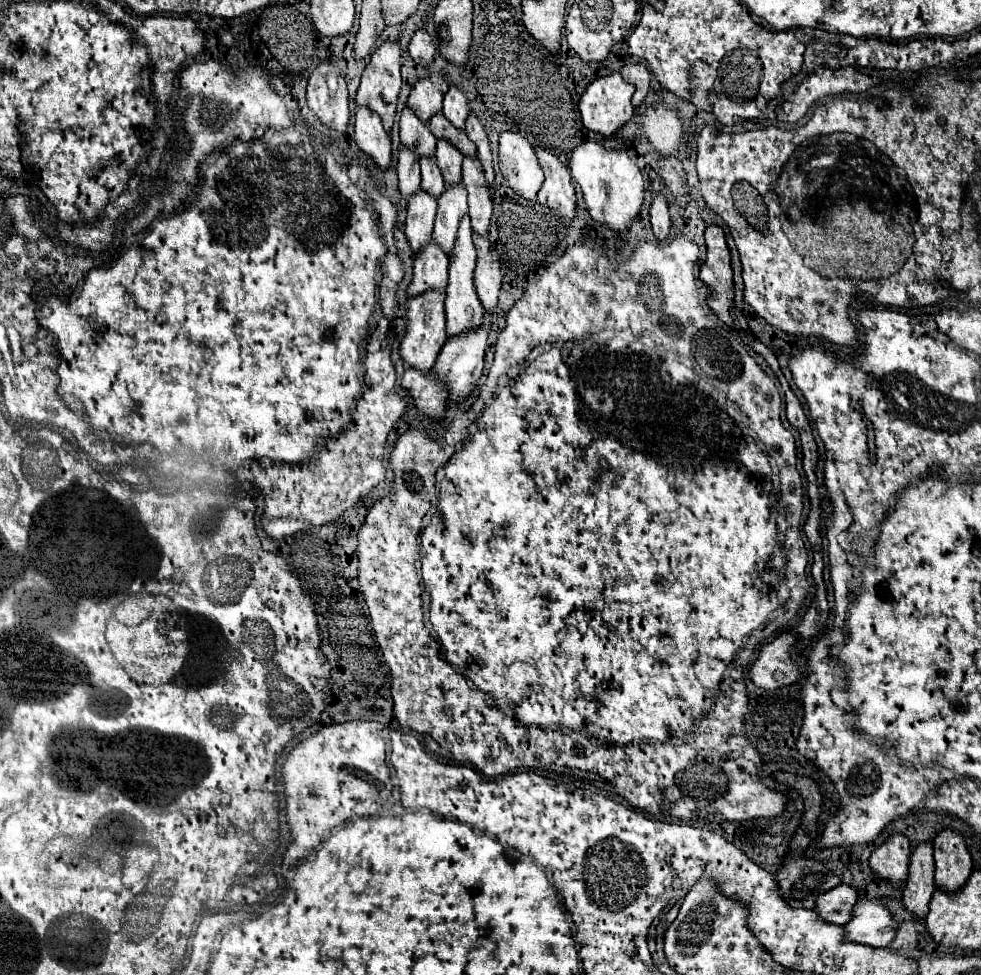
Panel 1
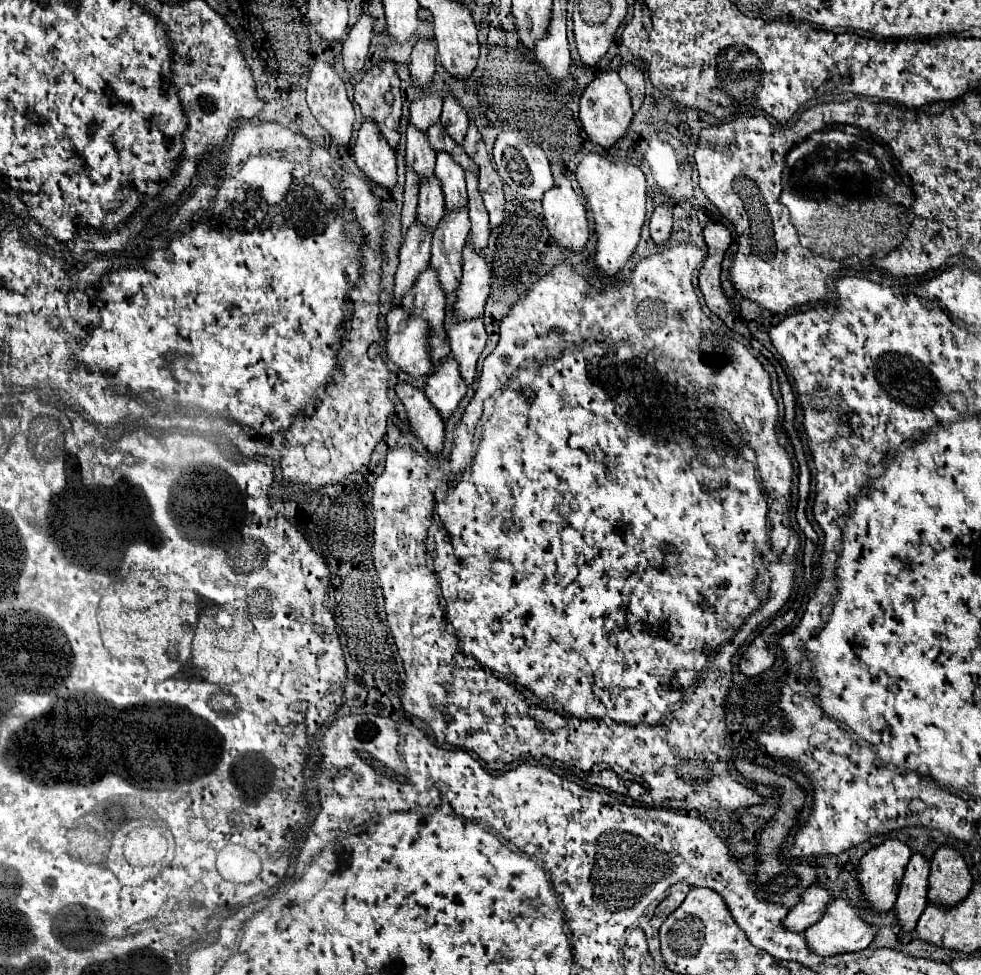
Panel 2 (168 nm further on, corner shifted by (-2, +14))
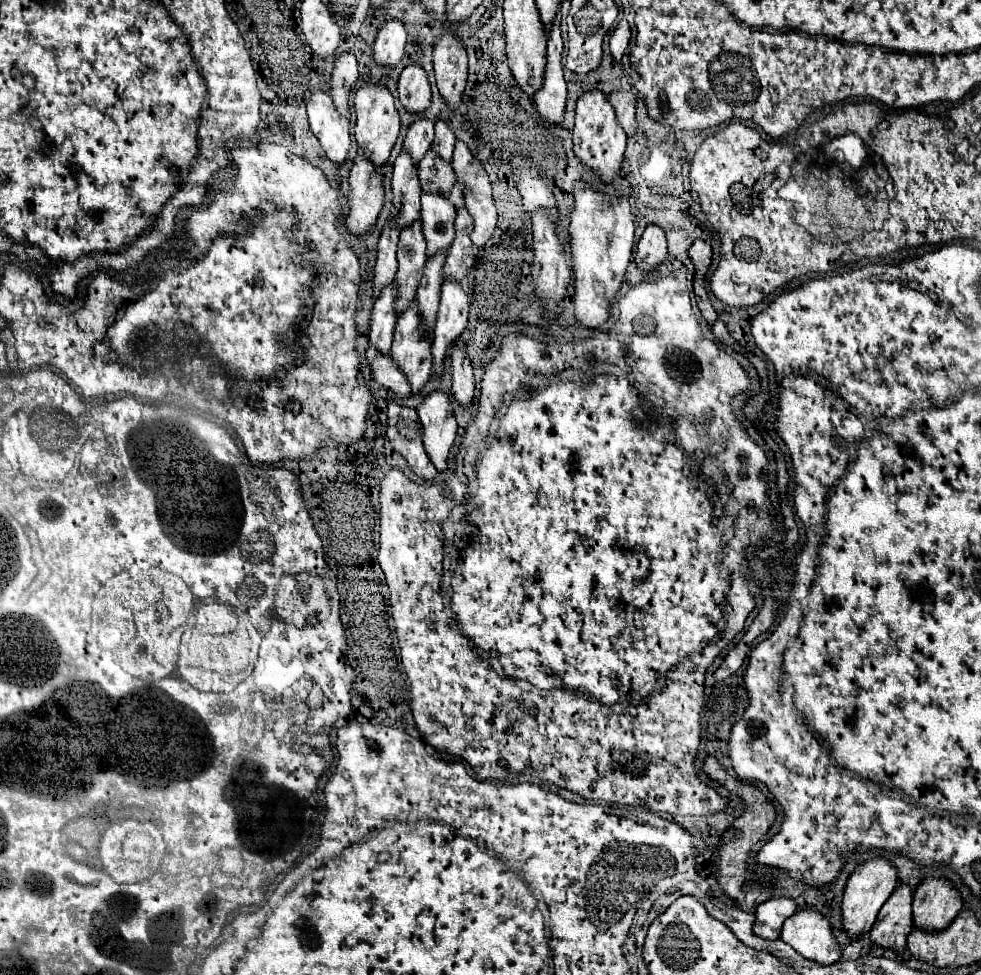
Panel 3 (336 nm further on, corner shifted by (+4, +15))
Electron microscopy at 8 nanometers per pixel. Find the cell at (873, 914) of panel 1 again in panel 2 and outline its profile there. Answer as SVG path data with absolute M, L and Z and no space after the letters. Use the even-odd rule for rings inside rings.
M844 899L830 901L828 903L828 909L822 915L822 919L818 923L810 925L804 931L804 937L808 941L808 949L812 953L816 953L816 955L822 955L822 957L832 957L832 955L850 953L850 951L862 951L862 949L866 949L870 945L870 941L874 939L874 935L876 935L876 929L870 927L868 923L864 923L858 917L856 907L852 907Z

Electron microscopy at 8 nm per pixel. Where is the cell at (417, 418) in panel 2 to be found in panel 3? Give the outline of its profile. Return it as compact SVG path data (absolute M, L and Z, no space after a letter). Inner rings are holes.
M394 400L388 402L388 440L392 442L394 450L400 452L408 464L426 480L432 480L438 470L430 462L424 444L422 444L422 424L414 408L400 406Z

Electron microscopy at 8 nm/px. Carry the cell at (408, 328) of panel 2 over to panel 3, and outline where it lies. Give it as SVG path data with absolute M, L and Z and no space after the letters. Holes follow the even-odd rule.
M370 346L366 356L372 366L372 376L380 386L392 390L398 396L410 396L410 382L390 354L382 354L376 346Z

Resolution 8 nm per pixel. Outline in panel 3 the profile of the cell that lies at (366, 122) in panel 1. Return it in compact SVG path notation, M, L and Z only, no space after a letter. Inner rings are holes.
M358 150L350 170L350 214L346 218L350 234L364 234L376 222L384 206L384 186L378 166Z

